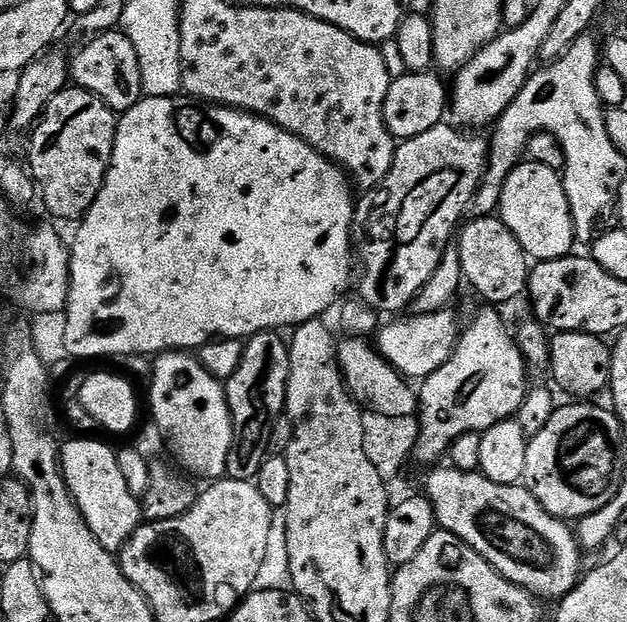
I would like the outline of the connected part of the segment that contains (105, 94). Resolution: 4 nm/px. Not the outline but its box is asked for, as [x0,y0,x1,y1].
[68,29,144,112]

